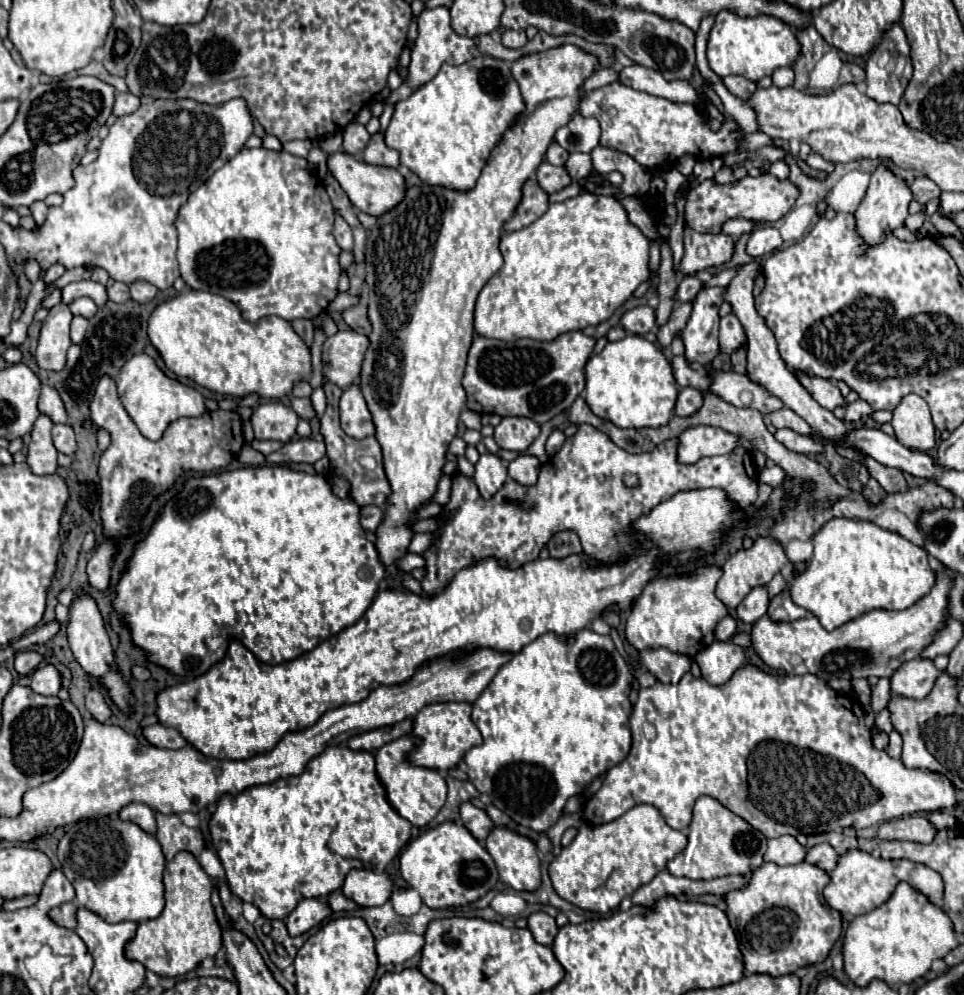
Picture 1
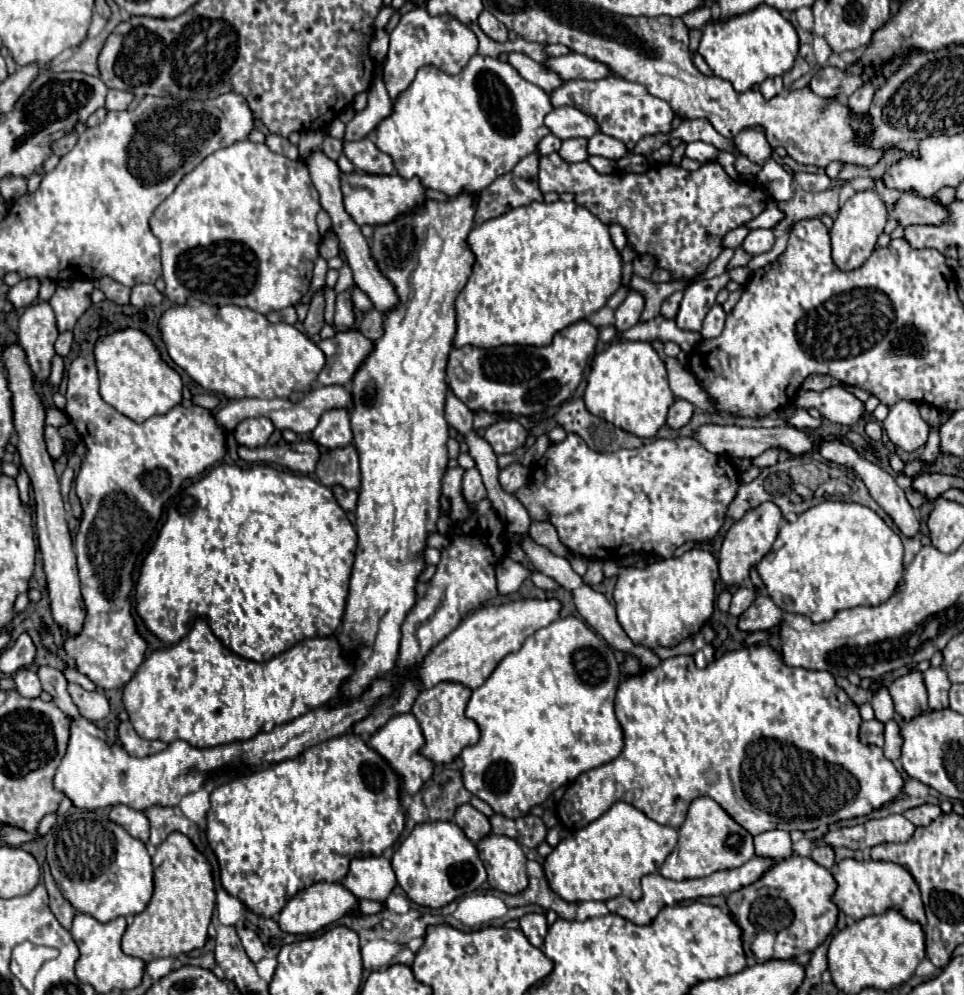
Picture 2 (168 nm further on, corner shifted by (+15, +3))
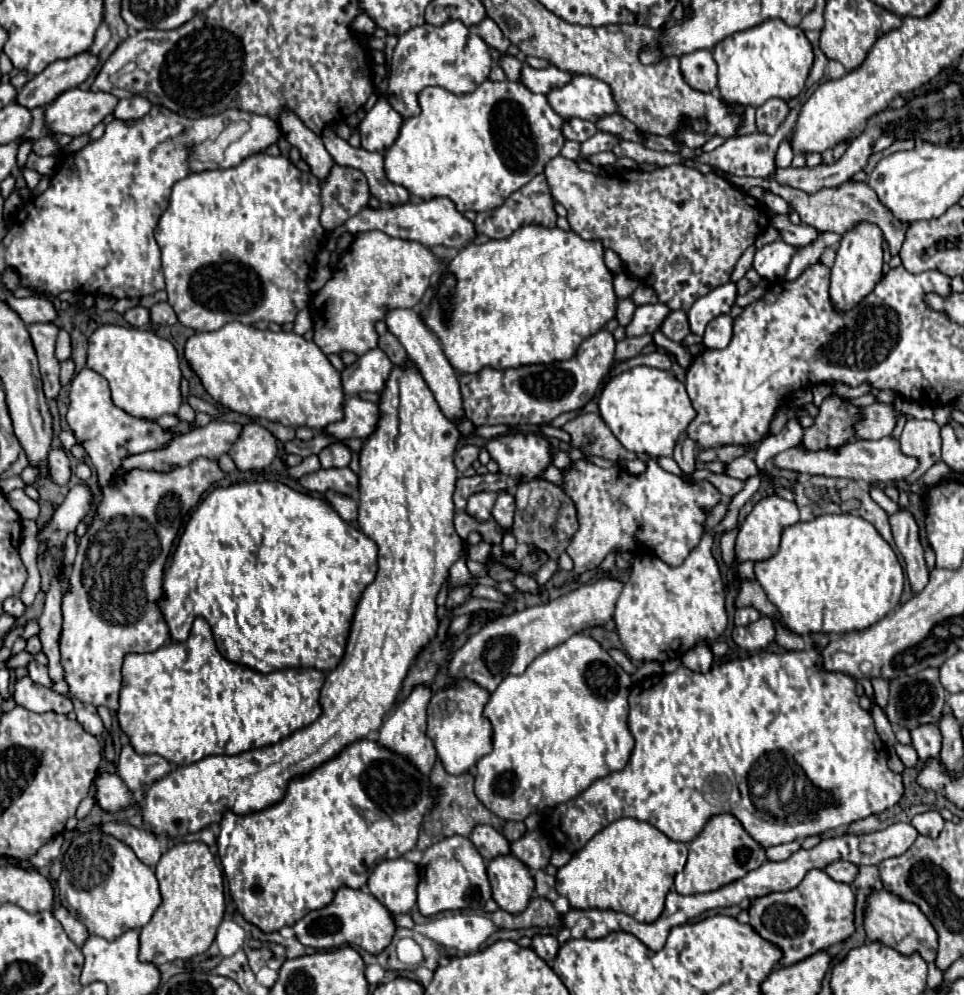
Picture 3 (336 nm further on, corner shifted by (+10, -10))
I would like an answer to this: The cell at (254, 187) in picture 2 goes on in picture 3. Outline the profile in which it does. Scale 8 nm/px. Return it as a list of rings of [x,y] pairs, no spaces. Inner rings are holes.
[[[259,152],[245,158],[235,168],[205,170],[179,180],[171,190],[169,206],[155,230],[169,304],[173,306],[177,320],[197,332],[213,332],[233,320],[241,324],[255,324],[261,320],[277,324],[293,322],[311,302],[307,280],[325,240],[319,216],[319,180],[309,172],[297,170],[283,156]]]

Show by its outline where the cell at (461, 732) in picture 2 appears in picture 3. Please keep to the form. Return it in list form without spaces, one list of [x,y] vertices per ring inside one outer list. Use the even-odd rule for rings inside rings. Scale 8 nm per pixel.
[[[455,682],[433,694],[427,706],[427,736],[433,740],[437,756],[449,774],[463,774],[491,750],[491,724],[483,718],[489,692],[475,682]]]

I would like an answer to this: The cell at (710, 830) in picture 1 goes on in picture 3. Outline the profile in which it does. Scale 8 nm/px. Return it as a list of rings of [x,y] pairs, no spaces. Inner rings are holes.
[[[717,814],[707,820],[699,836],[689,844],[689,858],[685,870],[675,876],[675,890],[679,894],[697,894],[717,890],[733,880],[743,878],[747,872],[759,868],[765,862],[765,848],[757,844],[731,814]]]

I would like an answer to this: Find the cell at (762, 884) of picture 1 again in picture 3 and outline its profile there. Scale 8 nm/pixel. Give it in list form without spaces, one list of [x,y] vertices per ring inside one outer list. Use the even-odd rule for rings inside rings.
[[[809,870],[797,888],[761,896],[749,906],[747,912],[753,930],[783,952],[779,966],[791,966],[807,956],[847,940],[855,930],[853,908],[855,894],[849,884],[831,880],[825,870]]]

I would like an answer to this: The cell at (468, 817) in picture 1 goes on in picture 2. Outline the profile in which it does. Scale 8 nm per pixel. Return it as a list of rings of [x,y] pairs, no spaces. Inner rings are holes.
[[[470,803],[460,805],[460,809],[456,809],[456,817],[454,817],[456,825],[460,825],[466,833],[466,837],[474,843],[478,843],[482,837],[490,835],[492,827],[486,815],[482,815],[480,811],[476,811]]]

